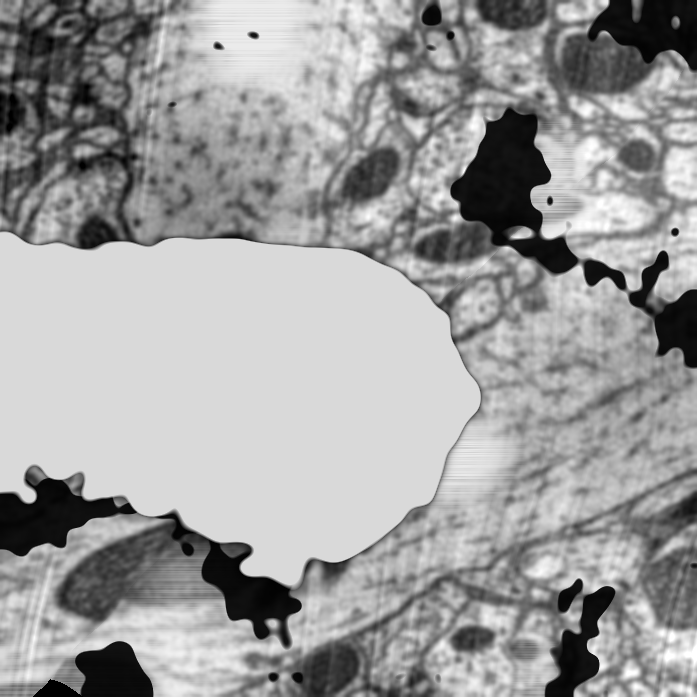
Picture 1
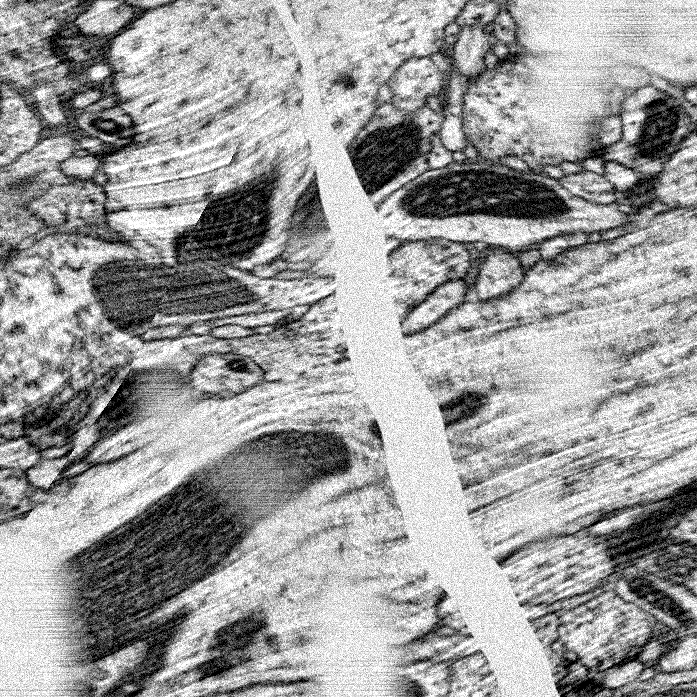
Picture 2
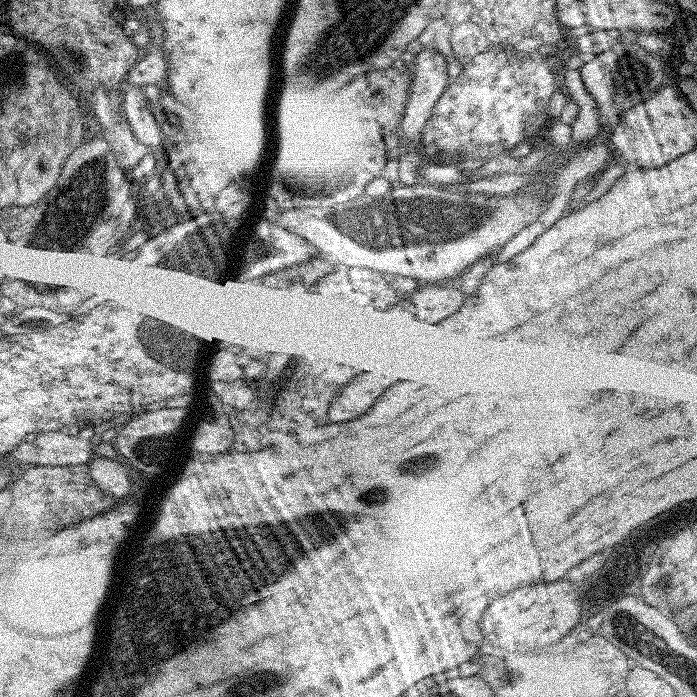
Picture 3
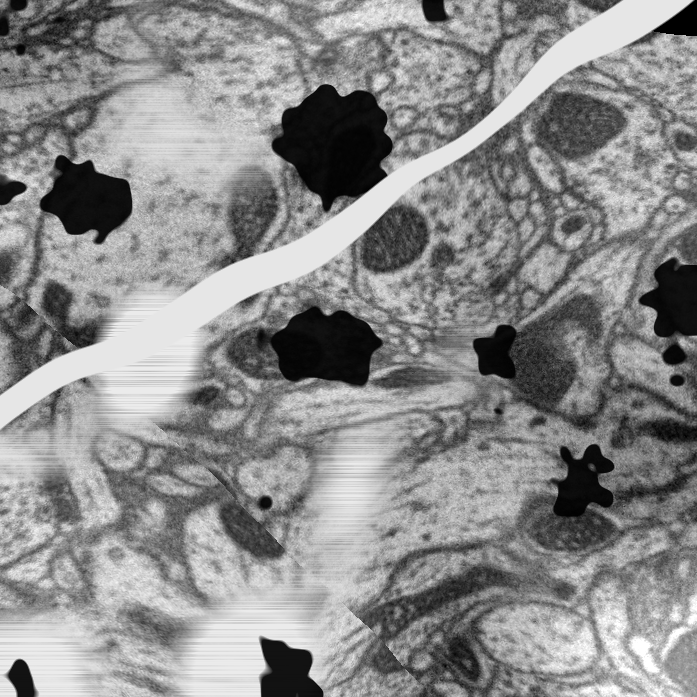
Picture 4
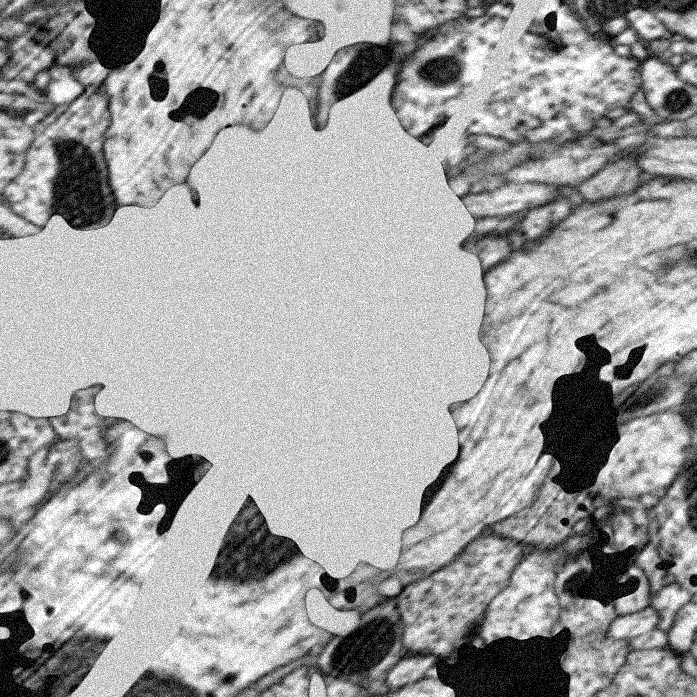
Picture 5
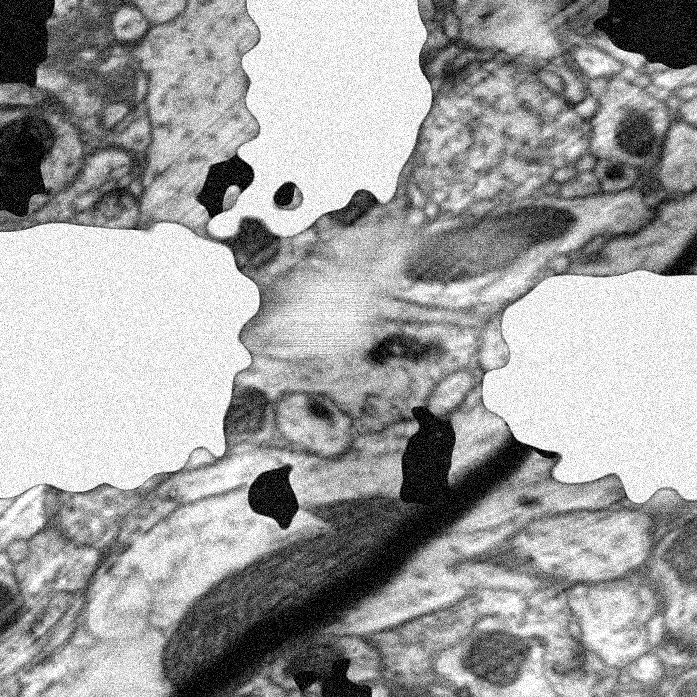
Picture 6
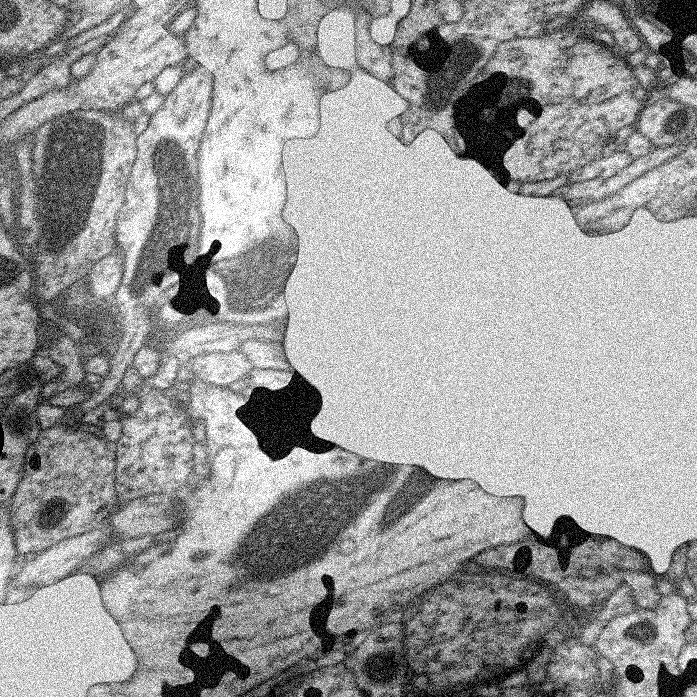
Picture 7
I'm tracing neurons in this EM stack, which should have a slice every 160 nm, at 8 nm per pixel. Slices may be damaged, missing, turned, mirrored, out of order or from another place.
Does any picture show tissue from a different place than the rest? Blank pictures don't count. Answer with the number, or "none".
none

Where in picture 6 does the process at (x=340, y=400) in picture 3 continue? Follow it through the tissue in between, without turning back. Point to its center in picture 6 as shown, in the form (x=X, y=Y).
(x=448, y=394)

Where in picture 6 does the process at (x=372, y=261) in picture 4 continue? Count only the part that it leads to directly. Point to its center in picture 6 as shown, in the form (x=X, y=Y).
(x=496, y=132)

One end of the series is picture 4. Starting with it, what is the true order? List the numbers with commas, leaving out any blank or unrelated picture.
4, 7, 5, 1, 6, 2, 3

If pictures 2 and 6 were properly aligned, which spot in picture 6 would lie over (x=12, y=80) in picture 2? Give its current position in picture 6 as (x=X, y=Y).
(x=55, y=110)

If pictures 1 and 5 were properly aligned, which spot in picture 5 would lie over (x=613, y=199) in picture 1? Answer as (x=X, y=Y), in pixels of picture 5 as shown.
(x=650, y=136)

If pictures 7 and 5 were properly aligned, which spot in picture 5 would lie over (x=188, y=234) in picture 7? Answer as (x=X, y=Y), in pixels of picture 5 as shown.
(x=87, y=204)

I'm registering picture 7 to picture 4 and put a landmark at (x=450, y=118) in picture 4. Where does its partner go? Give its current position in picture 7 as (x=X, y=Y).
(x=558, y=21)

